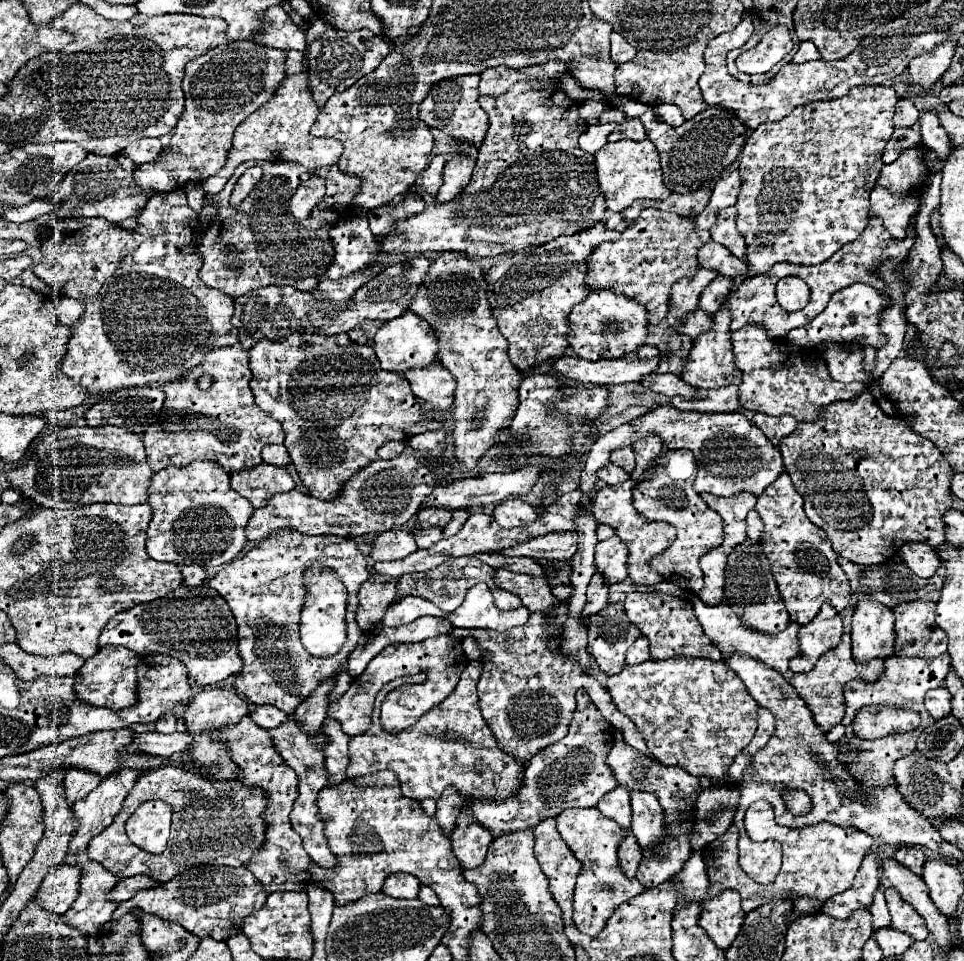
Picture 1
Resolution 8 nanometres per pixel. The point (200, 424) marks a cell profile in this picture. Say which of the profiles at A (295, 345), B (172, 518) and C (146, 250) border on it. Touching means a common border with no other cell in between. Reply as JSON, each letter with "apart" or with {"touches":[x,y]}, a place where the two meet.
{"A":{"touches":[257,404]},"B":{"touches":[193,462]},"C":{"touches":[199,362]}}

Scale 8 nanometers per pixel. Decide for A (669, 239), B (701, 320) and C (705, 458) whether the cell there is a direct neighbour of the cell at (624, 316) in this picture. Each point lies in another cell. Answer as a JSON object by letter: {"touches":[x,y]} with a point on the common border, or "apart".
{"A":{"touches":[628,298]},"B":"apart","C":"apart"}

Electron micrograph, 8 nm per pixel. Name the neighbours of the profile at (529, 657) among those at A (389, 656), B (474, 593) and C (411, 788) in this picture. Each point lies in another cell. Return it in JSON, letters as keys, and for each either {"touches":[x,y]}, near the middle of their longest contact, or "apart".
{"A":{"touches":[455,636]},"B":{"touches":[492,629]},"C":{"touches":[488,725]}}

